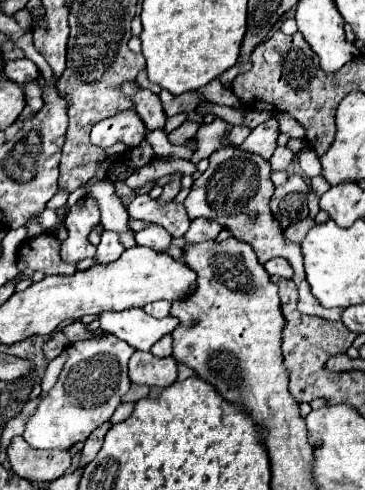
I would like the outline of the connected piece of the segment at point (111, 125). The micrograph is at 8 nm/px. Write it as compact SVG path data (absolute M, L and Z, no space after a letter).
M123 110L121 114L101 120L91 130L91 142L99 148L109 148L117 142L123 142L127 146L139 146L145 138L145 132L147 128L139 120L139 114L135 110Z

